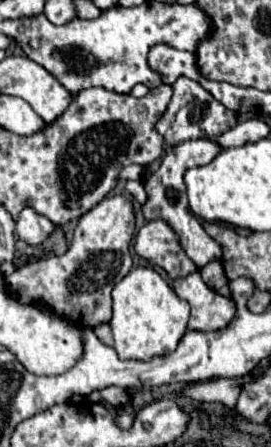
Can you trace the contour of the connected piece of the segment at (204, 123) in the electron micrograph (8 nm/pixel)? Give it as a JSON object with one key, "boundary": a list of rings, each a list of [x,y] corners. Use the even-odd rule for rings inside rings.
{"boundary":[[[179,77],[173,83],[173,97],[169,101],[169,107],[163,113],[163,117],[157,121],[157,131],[163,135],[167,145],[177,145],[177,143],[183,143],[189,139],[199,139],[199,137],[213,139],[217,135],[229,131],[237,123],[239,123],[239,115],[235,111],[231,111],[223,103],[215,101],[215,97],[211,97],[211,93],[207,93],[197,81]]]}

